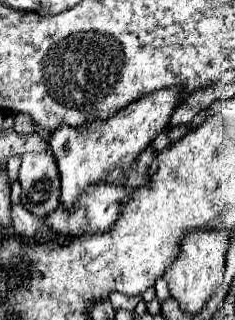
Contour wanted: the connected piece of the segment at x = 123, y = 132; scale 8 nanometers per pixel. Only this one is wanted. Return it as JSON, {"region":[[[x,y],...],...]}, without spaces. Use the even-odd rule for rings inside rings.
{"region":[[[181,85],[159,89],[131,103],[129,107],[125,107],[123,111],[115,113],[113,117],[105,121],[95,119],[81,127],[63,125],[55,129],[49,137],[49,145],[59,167],[59,175],[61,175],[61,205],[71,209],[75,201],[79,199],[79,195],[87,187],[105,179],[115,169],[115,165],[123,165],[129,161],[135,163],[137,155],[151,143],[157,131],[161,133],[169,125],[169,119],[181,101],[181,93],[183,93]]]}

